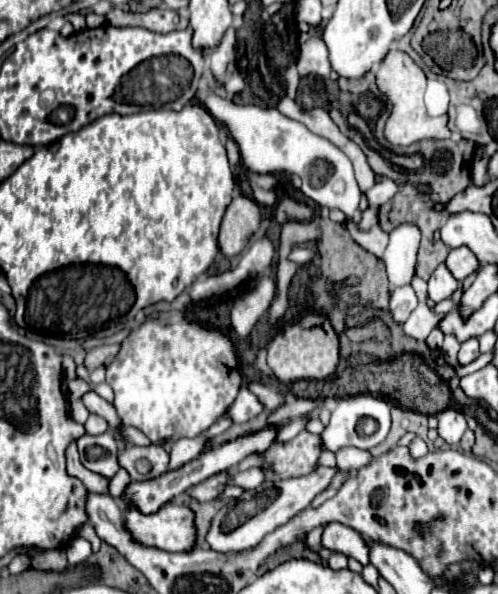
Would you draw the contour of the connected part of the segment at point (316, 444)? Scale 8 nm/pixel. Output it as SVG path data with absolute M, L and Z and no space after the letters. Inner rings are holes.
M302 430L288 442L274 442L260 456L266 462L262 468L266 480L282 480L306 476L318 468L318 456L322 454L322 438L308 430Z

